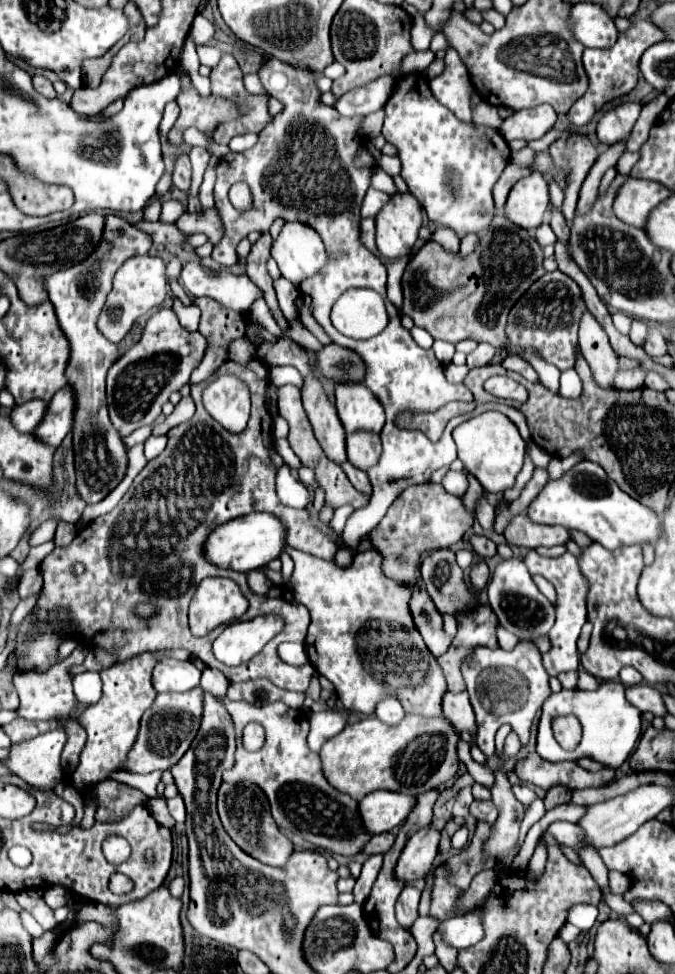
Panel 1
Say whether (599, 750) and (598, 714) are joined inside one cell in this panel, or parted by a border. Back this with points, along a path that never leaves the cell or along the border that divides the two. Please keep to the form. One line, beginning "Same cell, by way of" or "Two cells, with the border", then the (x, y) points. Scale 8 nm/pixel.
Same cell, by way of (597, 732)

